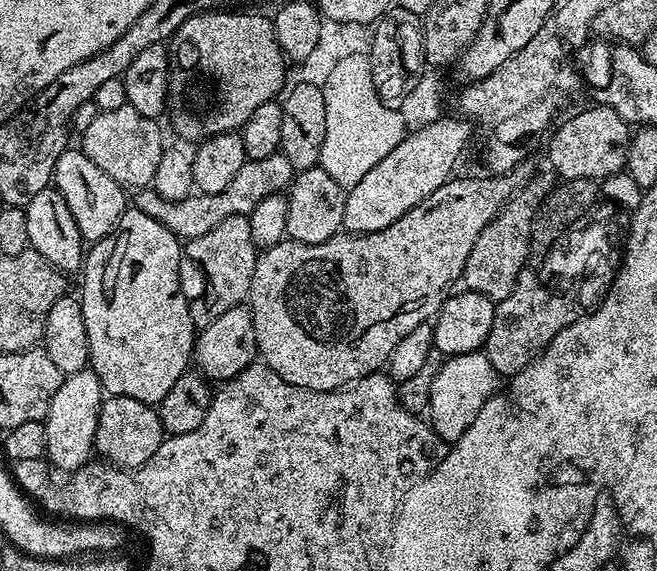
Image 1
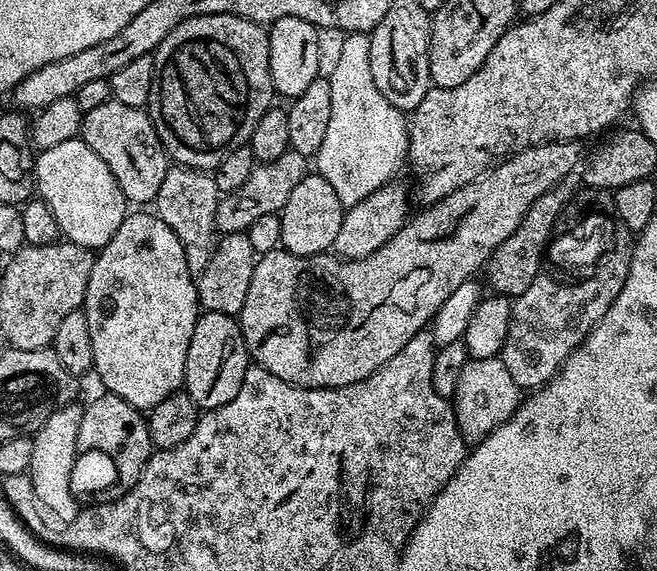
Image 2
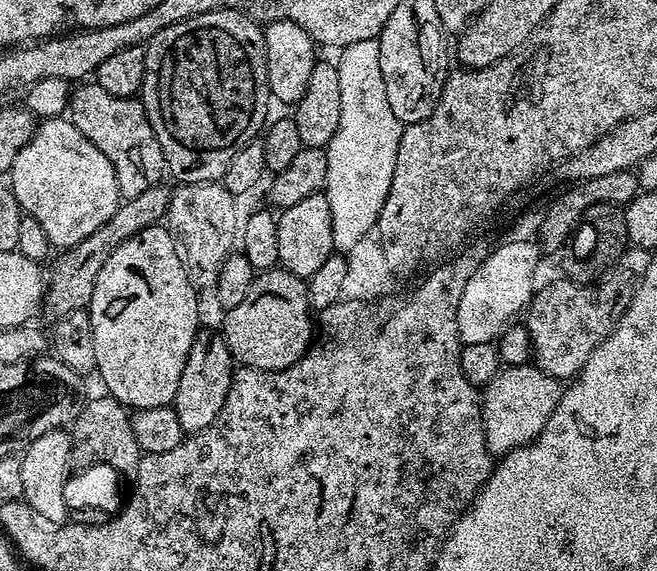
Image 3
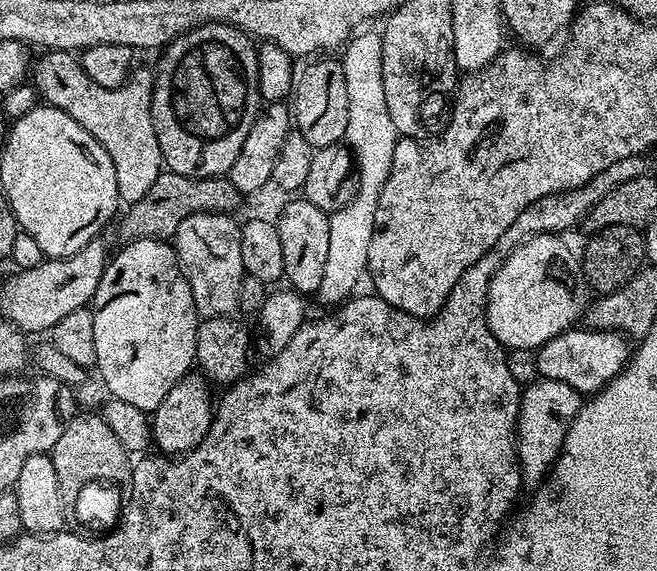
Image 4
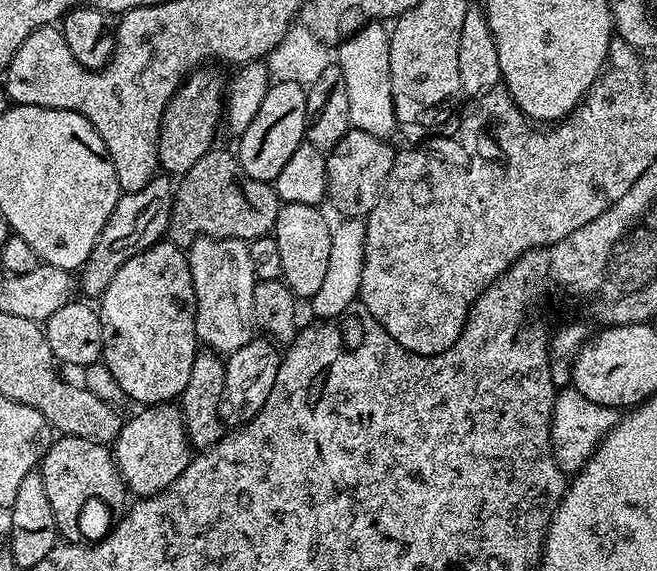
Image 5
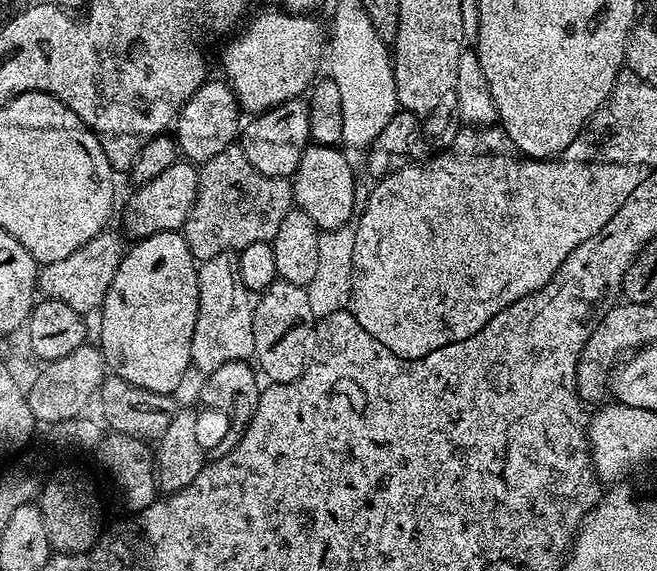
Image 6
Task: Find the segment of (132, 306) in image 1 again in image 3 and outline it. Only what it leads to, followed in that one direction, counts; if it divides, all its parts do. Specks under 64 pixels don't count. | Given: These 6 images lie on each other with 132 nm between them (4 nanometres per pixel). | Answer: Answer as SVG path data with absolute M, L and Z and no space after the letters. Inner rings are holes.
M153 226L126 238L110 258L106 258L106 266L102 266L102 274L98 274L98 282L94 282L94 294L92 301L86 309L90 322L94 326L94 358L96 359L96 372L100 380L105 384L107 395L113 396L121 404L129 409L149 408L150 406L171 405L176 399L178 390L178 378L182 378L182 370L186 366L186 358L190 354L190 346L194 342L196 333L201 331L200 324L200 300L198 290L190 282L188 271L182 266L182 258L176 249L174 238L170 235L167 227Z

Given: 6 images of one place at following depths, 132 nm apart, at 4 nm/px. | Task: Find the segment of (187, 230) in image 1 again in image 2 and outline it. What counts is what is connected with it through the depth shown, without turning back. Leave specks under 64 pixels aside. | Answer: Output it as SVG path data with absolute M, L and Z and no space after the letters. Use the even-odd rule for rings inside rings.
M291 150L282 154L282 158L274 158L274 162L257 163L250 178L246 178L238 190L227 193L221 199L216 211L216 232L247 232L251 224L258 222L258 218L266 218L266 214L279 214L286 206L286 198L290 198L294 186L298 186L298 182L302 182L309 172L310 164L306 157Z

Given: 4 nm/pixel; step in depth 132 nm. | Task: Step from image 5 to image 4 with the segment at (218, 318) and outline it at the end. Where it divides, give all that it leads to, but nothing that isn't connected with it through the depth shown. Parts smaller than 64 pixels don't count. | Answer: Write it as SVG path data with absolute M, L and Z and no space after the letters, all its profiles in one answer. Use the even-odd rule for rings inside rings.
M199 212L182 218L174 237L176 258L184 271L194 306L201 317L232 316L240 306L240 287L245 278L240 245L240 224L223 212Z

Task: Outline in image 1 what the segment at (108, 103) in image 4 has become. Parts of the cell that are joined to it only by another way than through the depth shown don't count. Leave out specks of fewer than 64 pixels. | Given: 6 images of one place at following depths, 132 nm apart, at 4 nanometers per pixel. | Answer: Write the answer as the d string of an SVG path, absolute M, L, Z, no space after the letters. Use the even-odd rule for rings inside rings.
M129 104L122 106L119 110L106 110L100 112L84 132L79 133L78 148L86 158L90 158L90 162L94 162L94 166L99 166L104 173L110 174L110 178L114 178L114 182L118 182L121 188L144 190L151 185L154 174L158 171L158 161L162 159L166 147L166 141L158 125L156 120L138 114L138 110L134 110Z

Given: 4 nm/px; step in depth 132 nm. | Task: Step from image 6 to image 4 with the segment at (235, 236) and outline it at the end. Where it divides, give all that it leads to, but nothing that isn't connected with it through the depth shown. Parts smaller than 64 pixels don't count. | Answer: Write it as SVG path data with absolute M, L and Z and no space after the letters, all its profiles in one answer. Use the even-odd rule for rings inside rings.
M163 171L150 186L150 194L146 198L138 198L138 202L127 205L124 217L121 215L120 232L125 237L125 241L133 240L163 240L171 241L176 235L178 225L182 223L182 218L190 218L190 214L199 212L223 212L225 214L235 213L235 208L242 200L241 193L224 176L211 176L195 180L192 176L174 174L170 171Z

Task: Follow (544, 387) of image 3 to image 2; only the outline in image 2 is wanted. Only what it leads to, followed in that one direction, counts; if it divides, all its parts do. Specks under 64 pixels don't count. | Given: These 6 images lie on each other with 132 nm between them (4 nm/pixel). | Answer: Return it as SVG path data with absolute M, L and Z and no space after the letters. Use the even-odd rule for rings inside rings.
M499 358L469 359L458 378L454 407L458 430L465 445L475 446L486 439L495 428L502 426L520 407L522 389L510 378L510 370Z

